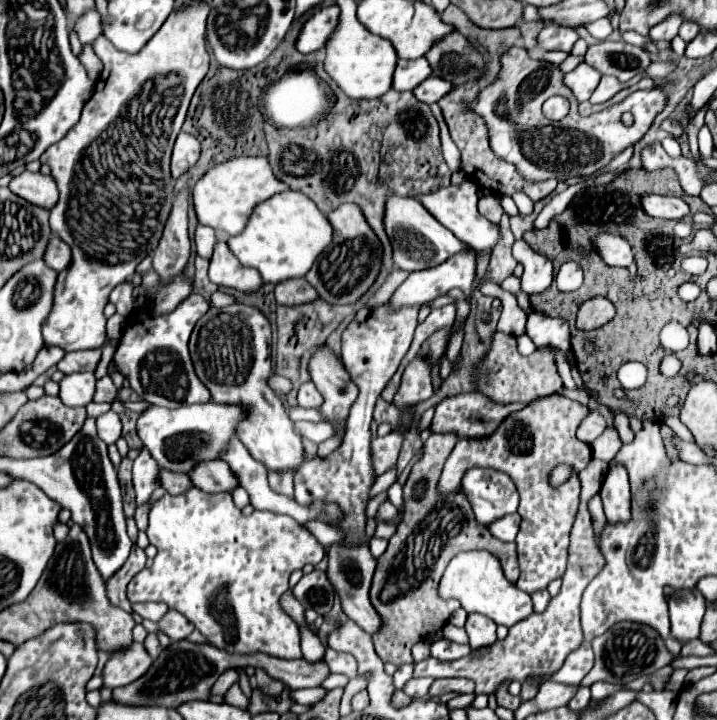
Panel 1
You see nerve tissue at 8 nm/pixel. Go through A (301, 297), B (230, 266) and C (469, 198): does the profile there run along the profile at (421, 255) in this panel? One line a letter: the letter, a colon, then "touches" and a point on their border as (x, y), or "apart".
A: apart
B: apart
C: touches (439, 222)

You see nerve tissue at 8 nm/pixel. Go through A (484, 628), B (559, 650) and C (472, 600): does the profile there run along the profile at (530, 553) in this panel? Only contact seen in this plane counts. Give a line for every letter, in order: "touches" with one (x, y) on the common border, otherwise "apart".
A: apart
B: touches (575, 515)
C: touches (522, 589)

